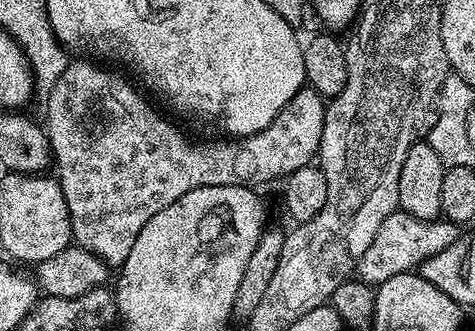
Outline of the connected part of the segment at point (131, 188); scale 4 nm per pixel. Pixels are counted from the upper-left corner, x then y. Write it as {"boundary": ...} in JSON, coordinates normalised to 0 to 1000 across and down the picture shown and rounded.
{"boundary":[[[175,175],[156,184],[156,193],[154,184],[139,190],[128,233],[101,269],[91,375],[116,486],[116,529],[141,610],[141,647],[154,698],[152,734],[206,773],[232,813],[253,813],[267,792],[267,767],[276,767],[276,743],[284,743],[293,695],[301,695],[301,683],[309,683],[335,634],[360,622],[360,610],[377,610],[385,586],[427,562],[543,562],[566,556],[573,544],[589,547],[621,514],[661,492],[676,456],[688,314],[672,281],[648,260],[629,269],[571,381],[526,411],[457,417],[465,423],[413,435],[368,378],[343,363],[278,251],[272,257],[255,233],[227,218],[221,208],[227,202],[206,199]]]}

